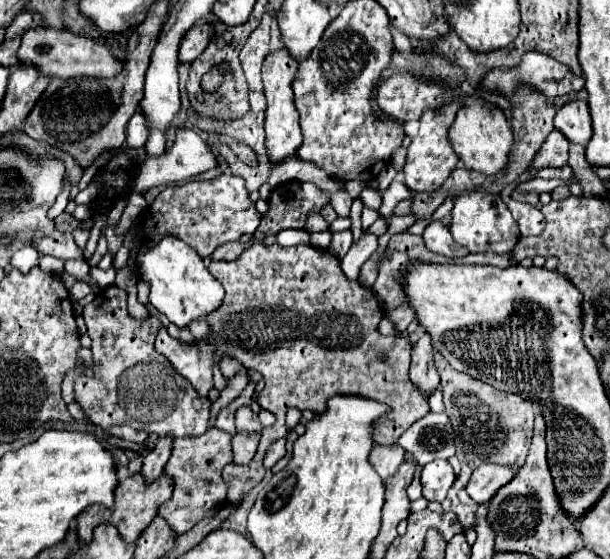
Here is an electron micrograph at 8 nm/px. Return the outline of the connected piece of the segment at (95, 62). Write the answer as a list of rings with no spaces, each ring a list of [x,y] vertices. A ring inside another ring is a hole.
[[[36,28],[28,30],[22,36],[22,46],[18,50],[18,58],[22,62],[32,62],[36,64],[42,74],[50,76],[60,76],[60,78],[74,78],[74,76],[96,76],[96,78],[114,78],[122,72],[122,60],[118,60],[104,44],[76,36],[72,32],[64,30],[54,30],[54,28]]]

